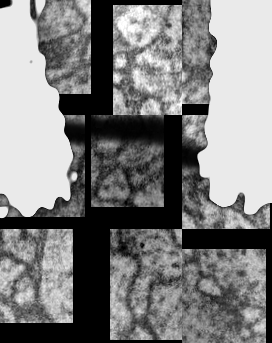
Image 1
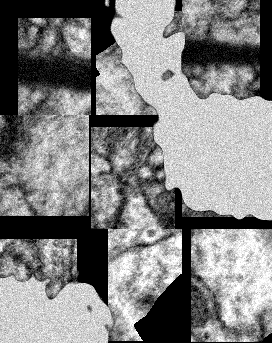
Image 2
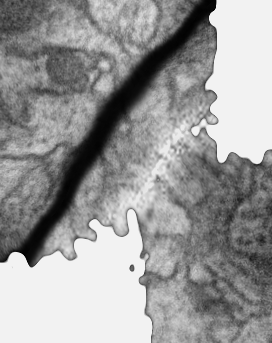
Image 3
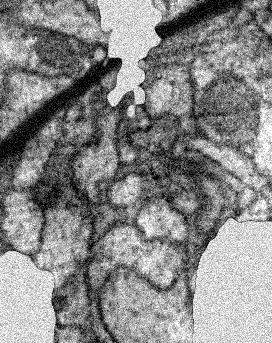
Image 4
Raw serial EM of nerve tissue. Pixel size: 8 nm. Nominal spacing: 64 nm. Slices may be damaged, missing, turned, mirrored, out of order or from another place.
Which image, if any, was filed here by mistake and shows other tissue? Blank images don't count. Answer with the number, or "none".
none

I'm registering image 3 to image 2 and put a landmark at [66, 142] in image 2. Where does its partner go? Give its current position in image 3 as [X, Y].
[169, 332]

